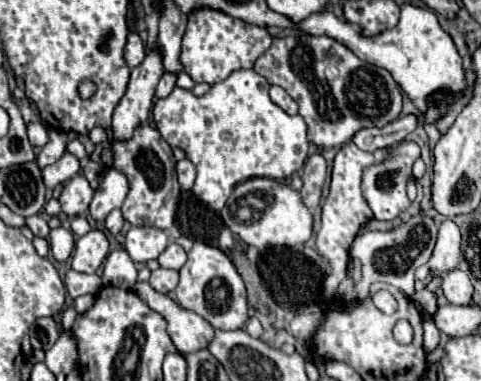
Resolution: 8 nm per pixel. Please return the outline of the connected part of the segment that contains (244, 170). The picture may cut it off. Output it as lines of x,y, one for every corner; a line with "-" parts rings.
253,69
231,73
225,81
215,83
205,95
195,97
191,91
175,87
171,95
157,99
153,105
153,119
157,123
159,133
171,147
179,147
185,151
189,161
197,169
197,179
193,185
193,195
212,210
219,212
233,193
235,185
253,179
253,177
269,177
277,181
289,179
293,173
301,171
307,155
307,125
301,115
287,115
279,105
275,105
269,97
269,83
265,77
257,75

